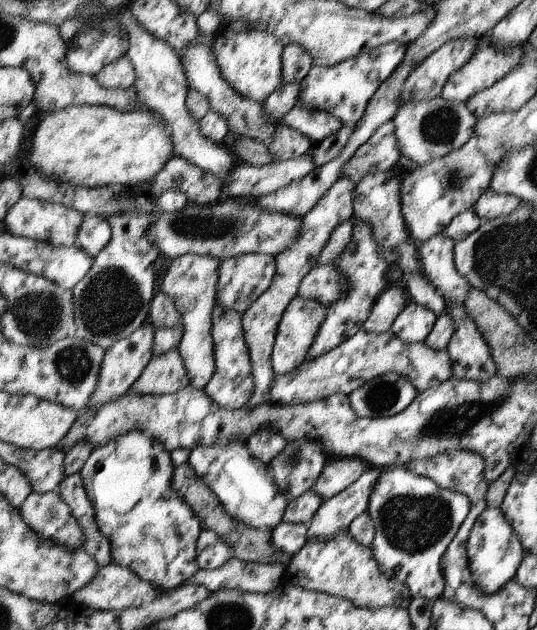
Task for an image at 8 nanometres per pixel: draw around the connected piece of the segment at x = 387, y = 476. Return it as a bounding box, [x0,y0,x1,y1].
[367,467,470,601]

